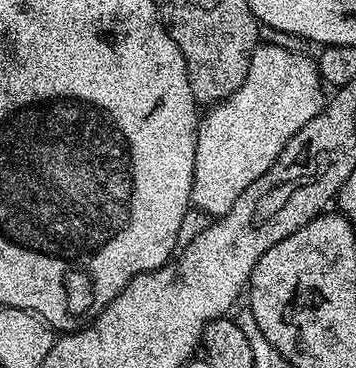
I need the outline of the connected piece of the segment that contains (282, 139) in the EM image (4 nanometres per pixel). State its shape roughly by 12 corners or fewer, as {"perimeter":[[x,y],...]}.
{"perimeter":[[259,43],[201,117],[191,205],[211,218],[324,103],[317,63]]}

